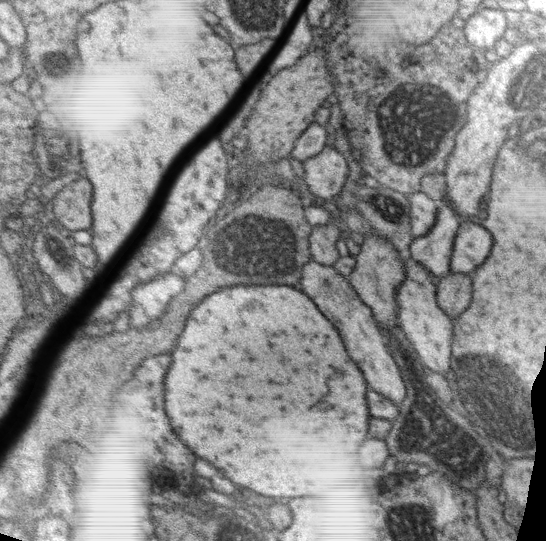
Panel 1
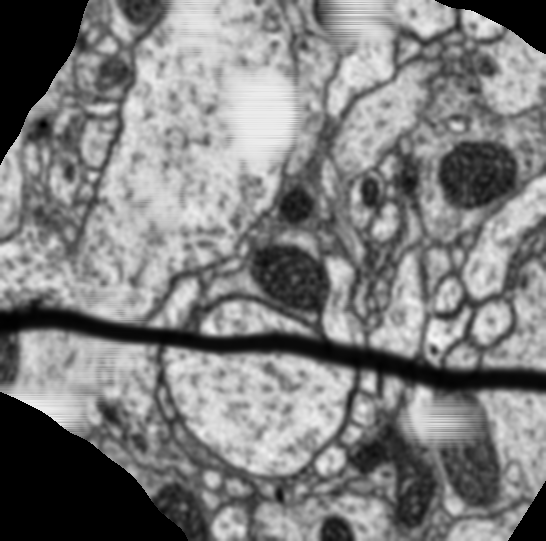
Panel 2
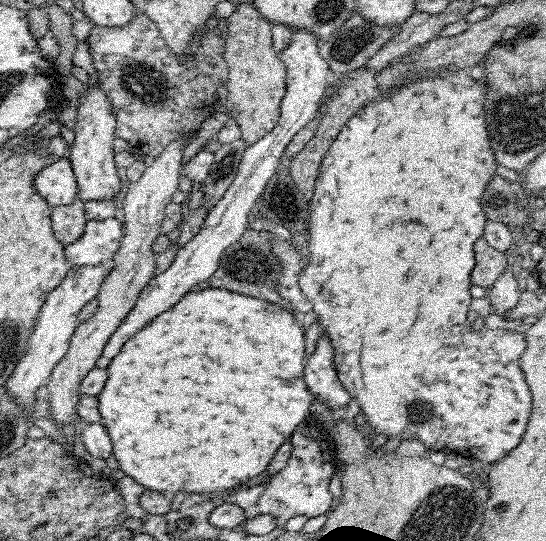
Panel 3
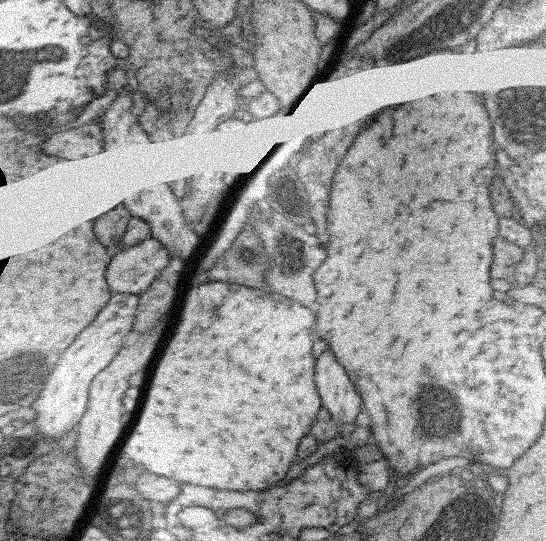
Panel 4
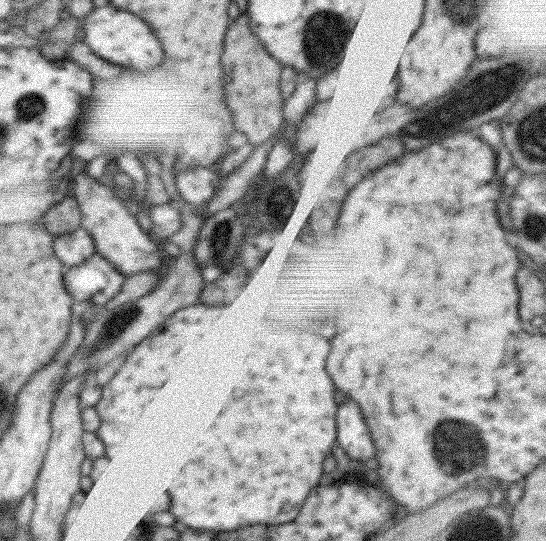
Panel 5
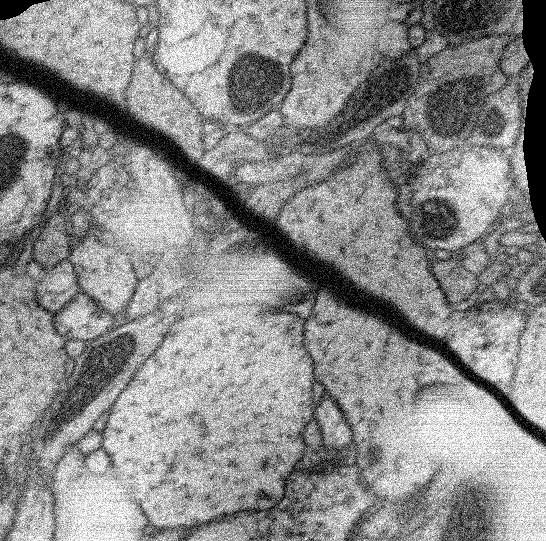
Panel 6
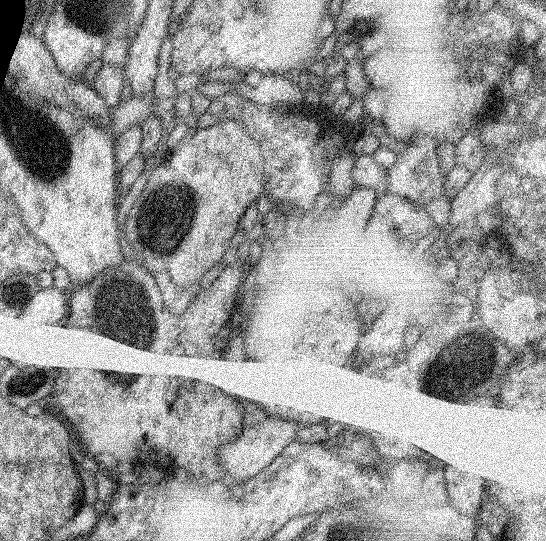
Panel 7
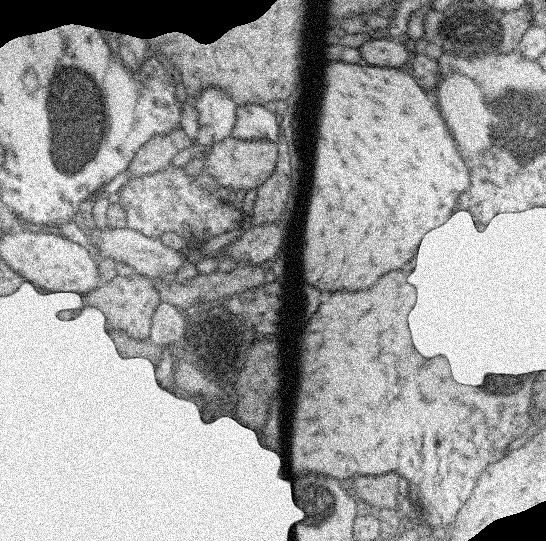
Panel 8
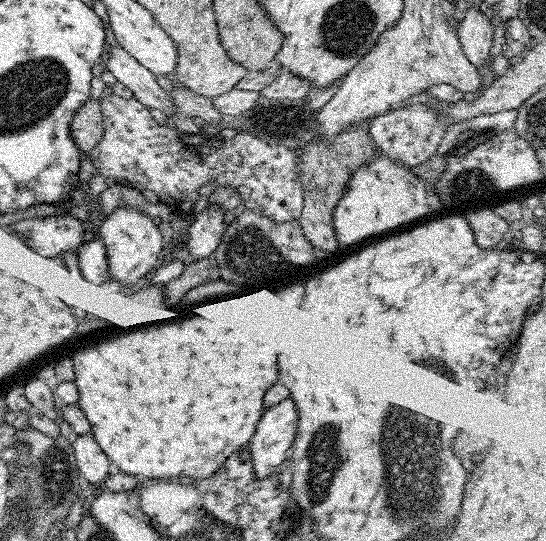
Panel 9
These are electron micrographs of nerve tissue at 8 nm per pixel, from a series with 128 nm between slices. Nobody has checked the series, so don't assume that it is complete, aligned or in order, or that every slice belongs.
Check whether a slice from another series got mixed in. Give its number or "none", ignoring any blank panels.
7

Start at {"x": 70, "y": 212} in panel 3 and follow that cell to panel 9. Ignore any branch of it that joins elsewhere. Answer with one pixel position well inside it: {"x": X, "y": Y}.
{"x": 86, "y": 125}

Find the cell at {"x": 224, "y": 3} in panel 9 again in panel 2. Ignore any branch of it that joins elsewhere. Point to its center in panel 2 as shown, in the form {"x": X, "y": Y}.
{"x": 376, "y": 123}

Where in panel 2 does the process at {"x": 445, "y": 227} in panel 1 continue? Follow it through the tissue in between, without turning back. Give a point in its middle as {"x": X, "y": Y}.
{"x": 440, "y": 337}

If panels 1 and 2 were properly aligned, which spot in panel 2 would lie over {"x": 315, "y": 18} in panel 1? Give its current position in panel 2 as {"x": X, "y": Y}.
{"x": 410, "y": 54}

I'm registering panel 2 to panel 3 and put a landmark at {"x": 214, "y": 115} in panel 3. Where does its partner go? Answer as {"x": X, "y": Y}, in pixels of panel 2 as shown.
{"x": 406, "y": 163}

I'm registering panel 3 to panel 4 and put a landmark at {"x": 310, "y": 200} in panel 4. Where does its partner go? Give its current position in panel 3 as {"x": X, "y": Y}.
{"x": 295, "y": 194}

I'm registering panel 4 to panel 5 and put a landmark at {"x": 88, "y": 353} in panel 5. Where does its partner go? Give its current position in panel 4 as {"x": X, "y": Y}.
{"x": 124, "y": 346}

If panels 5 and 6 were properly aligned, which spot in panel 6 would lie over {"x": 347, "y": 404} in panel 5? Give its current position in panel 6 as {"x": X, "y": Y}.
{"x": 331, "y": 380}

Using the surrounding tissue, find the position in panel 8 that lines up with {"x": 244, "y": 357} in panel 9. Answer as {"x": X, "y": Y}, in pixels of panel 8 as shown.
{"x": 376, "y": 240}

